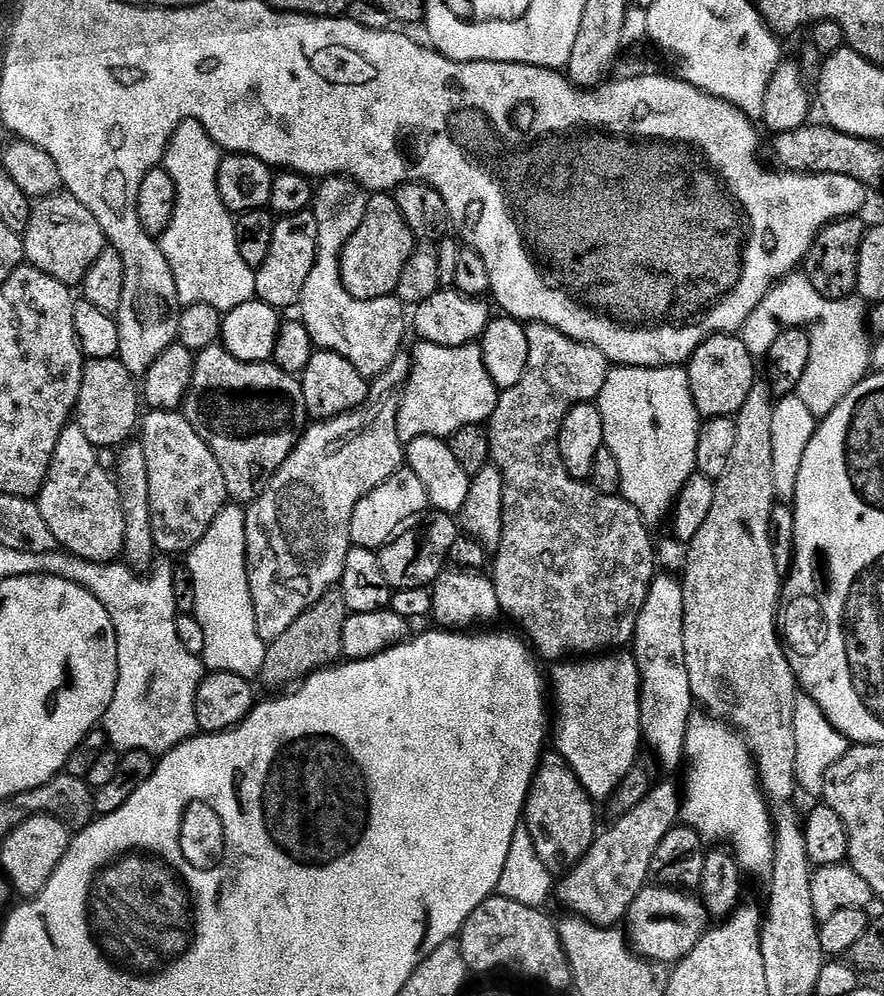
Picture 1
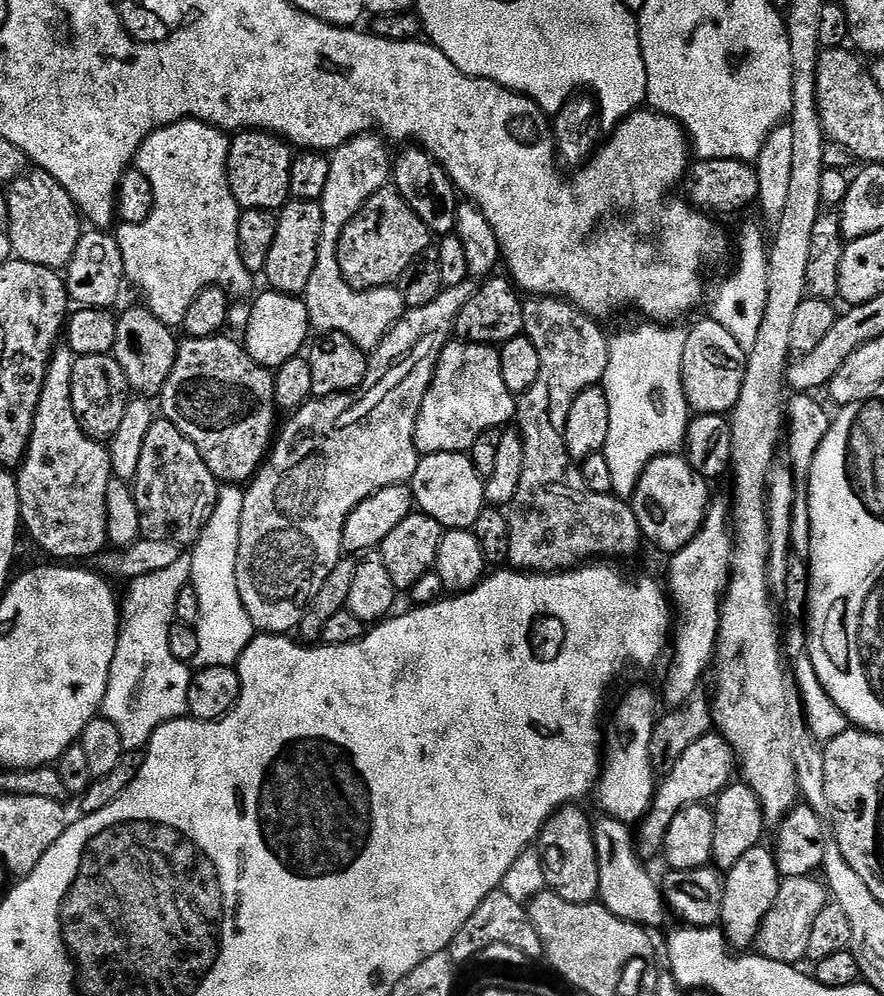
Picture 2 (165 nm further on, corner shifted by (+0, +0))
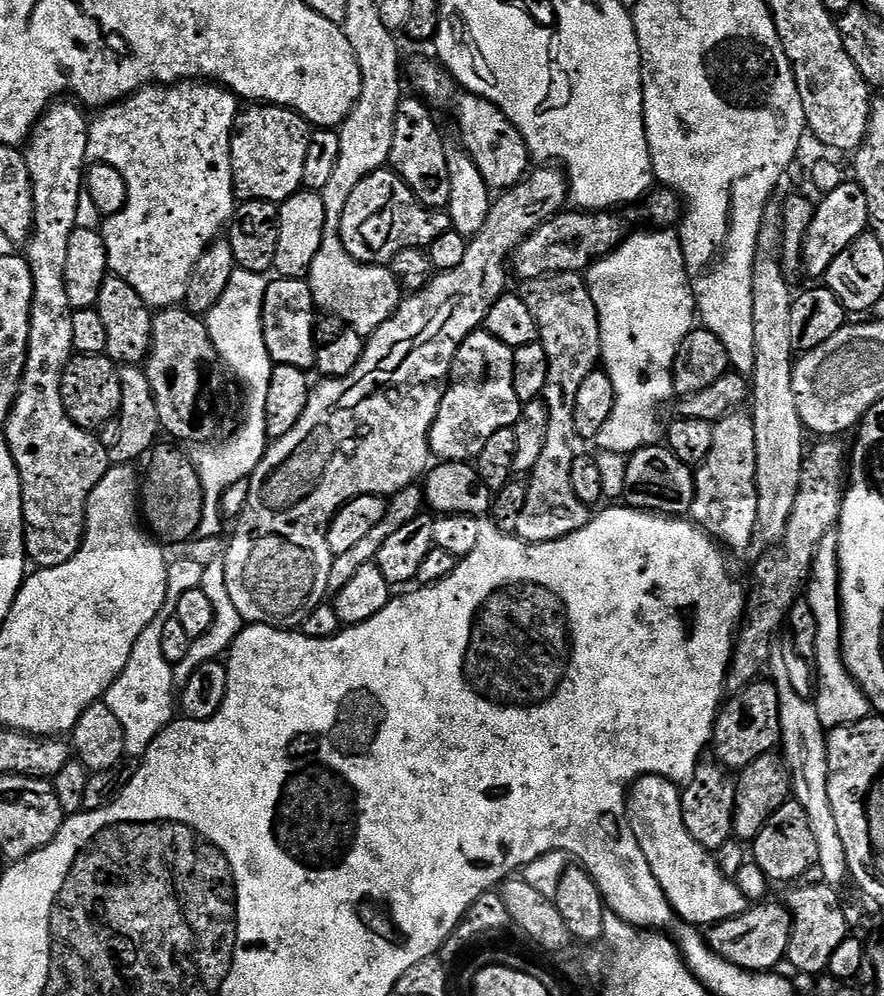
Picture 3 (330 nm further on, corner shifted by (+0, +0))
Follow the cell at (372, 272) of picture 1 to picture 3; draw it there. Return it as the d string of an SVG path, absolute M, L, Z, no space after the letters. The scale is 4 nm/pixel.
M383 167L377 172L371 172L366 178L362 178L362 182L354 186L350 198L346 198L346 210L342 210L340 219L340 241L342 246L346 246L346 254L350 254L350 258L354 258L359 264L388 266L391 265L393 258L402 254L402 250L411 248L427 250L436 238L446 234L451 227L452 223L447 211L422 206L418 198L414 198L410 186L402 182L400 175Z

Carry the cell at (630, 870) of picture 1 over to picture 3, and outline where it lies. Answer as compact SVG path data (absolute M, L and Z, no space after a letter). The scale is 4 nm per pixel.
M760 678L746 687L739 689L735 694L729 695L723 701L722 707L716 714L716 725L712 727L710 752L725 769L744 769L755 759L771 753L780 743L780 719L778 718L778 692L776 687L767 679Z

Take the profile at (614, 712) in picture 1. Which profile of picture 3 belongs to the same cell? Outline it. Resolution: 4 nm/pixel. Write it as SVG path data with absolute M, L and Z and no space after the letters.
M640 777L628 790L628 821L672 911L683 923L708 928L746 912L750 902L739 886L722 874L715 855L690 838L690 830L682 822L680 793L681 789L666 778Z

